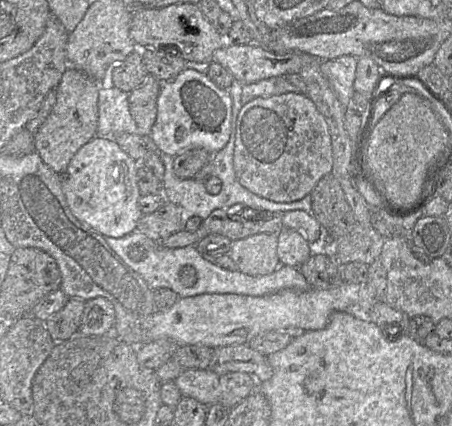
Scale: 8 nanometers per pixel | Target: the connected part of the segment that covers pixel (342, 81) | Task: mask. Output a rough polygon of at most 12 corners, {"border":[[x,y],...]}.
{"border":[[340,56],[322,60],[327,78],[343,106],[349,104],[358,59]]}

